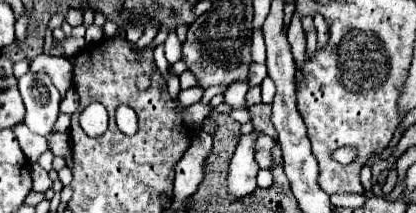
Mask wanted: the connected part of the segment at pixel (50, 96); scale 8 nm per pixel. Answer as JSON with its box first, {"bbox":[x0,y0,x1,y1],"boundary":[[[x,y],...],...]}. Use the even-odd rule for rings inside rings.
{"bbox":[19,72,59,136],"boundary":[[[27,72],[19,78],[19,92],[27,108],[27,128],[35,134],[47,136],[59,116],[59,90],[45,72]]]}

